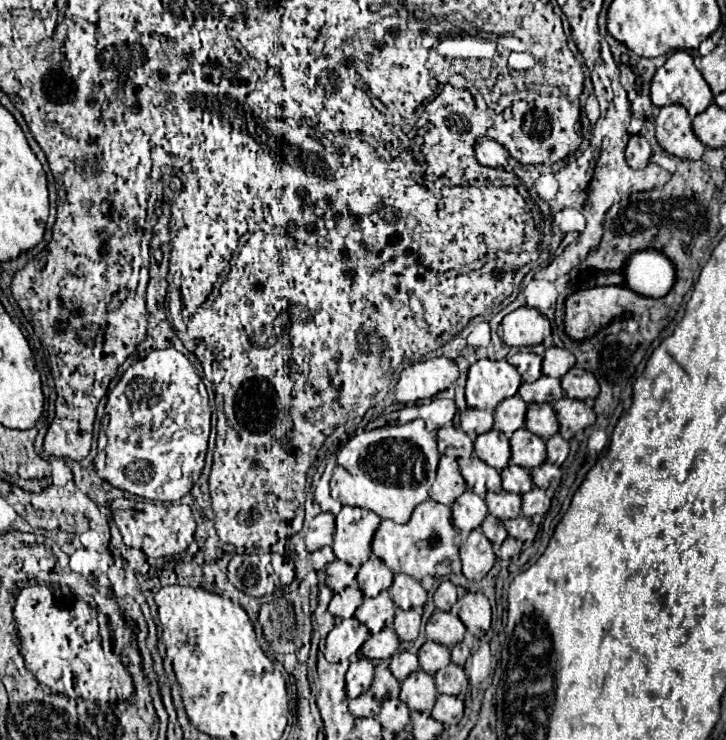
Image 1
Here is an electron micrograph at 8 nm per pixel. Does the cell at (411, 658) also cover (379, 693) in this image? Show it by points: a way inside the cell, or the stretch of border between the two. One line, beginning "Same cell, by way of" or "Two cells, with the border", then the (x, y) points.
Two cells, with the border (388, 661), (392, 675), (401, 682)

